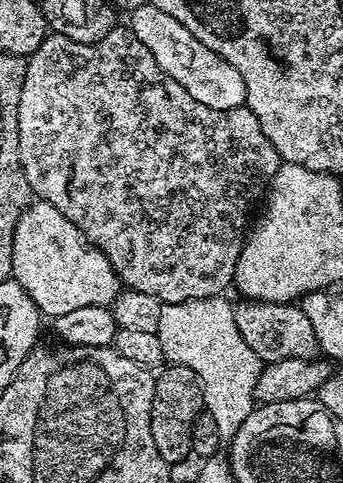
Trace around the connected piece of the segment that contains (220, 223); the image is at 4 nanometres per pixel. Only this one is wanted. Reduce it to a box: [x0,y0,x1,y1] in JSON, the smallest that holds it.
[18,29,280,304]

